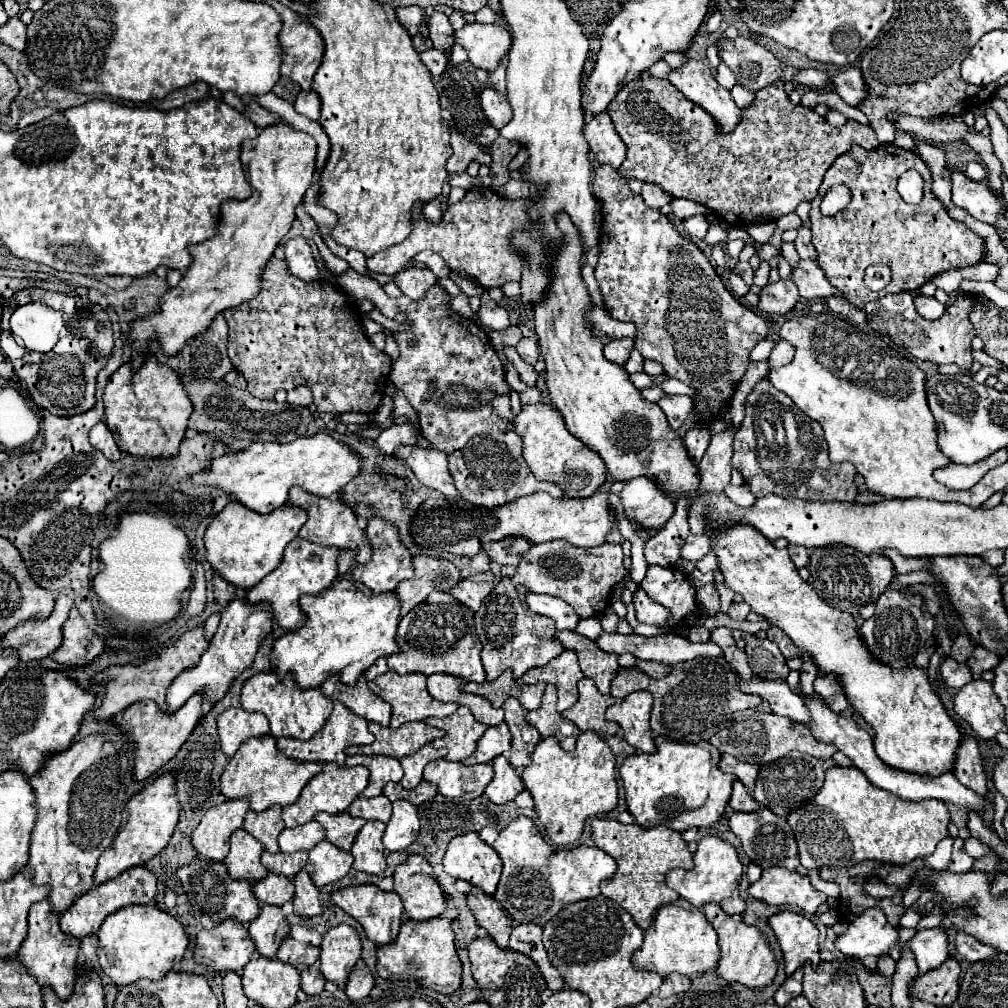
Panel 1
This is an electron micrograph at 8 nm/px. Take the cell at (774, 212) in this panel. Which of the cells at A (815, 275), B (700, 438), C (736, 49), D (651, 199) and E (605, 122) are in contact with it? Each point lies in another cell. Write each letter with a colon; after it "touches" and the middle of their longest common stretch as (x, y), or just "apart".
A: apart
B: apart
C: touches (769, 83)
D: touches (661, 188)
E: touches (619, 136)

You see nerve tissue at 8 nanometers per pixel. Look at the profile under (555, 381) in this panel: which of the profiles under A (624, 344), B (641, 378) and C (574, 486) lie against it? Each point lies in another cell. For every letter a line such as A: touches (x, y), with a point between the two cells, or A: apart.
A: touches (608, 360)
B: touches (632, 383)
C: touches (580, 439)

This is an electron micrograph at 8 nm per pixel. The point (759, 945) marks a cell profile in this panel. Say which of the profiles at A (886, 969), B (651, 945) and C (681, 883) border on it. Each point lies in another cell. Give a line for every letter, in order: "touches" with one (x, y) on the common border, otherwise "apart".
A: apart
B: touches (716, 935)
C: touches (719, 906)

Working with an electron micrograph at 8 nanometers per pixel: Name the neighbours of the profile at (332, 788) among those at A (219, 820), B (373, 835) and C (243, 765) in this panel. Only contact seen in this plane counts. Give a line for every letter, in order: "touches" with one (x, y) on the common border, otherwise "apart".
A: apart
B: apart
C: touches (304, 786)

